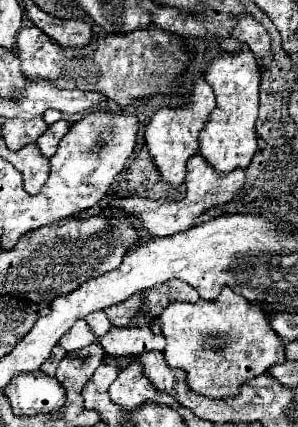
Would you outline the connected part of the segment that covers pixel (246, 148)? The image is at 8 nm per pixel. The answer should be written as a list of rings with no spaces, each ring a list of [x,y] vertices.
[[[241,46],[237,52],[217,54],[207,70],[207,80],[213,86],[217,106],[211,110],[203,130],[199,132],[199,152],[209,160],[217,172],[231,172],[231,168],[247,168],[255,150],[257,134],[255,120],[259,108],[259,64],[249,48]]]

